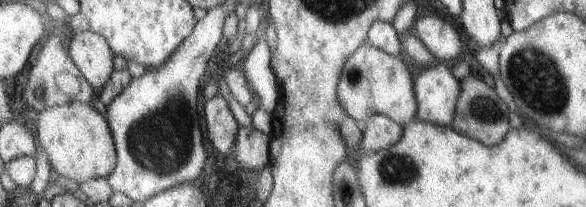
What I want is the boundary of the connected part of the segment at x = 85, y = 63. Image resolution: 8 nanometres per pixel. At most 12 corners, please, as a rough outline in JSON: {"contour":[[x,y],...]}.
{"contour":[[94,31],[69,52],[94,88],[110,82],[115,52]]}

